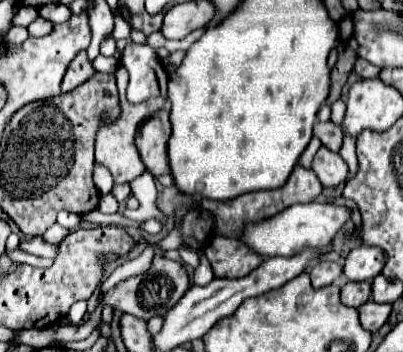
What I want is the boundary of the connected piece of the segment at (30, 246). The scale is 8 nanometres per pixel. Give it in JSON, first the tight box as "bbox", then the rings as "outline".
{"bbox":[19,237,57,259],"outline":[[[33,237],[31,241],[21,241],[19,249],[27,251],[27,253],[33,253],[33,255],[49,257],[49,259],[55,259],[55,255],[57,255],[57,245],[47,243],[43,237]]]}

